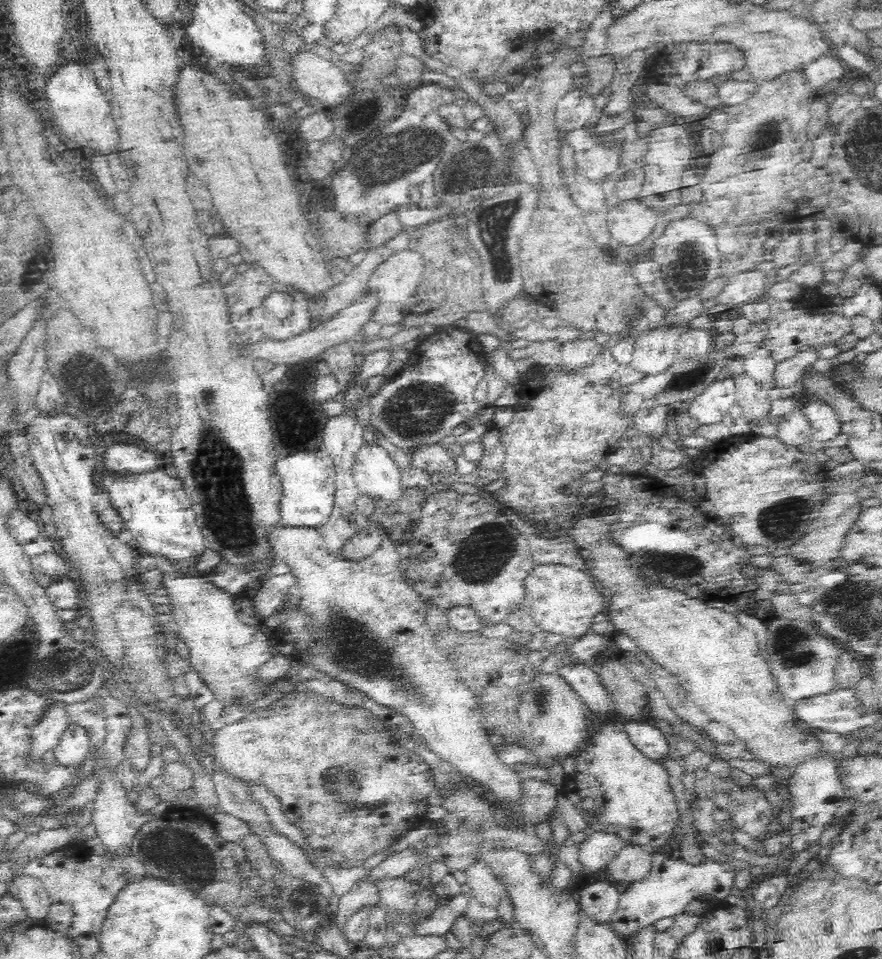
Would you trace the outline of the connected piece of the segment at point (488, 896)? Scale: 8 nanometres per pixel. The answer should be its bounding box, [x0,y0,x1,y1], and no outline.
[466,862,503,908]

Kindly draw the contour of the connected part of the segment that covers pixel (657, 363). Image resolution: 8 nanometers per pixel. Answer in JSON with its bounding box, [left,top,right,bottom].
[629,326,686,377]

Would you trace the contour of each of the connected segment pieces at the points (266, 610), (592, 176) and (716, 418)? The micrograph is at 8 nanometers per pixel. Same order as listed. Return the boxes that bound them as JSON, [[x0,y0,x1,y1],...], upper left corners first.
[[251,572,297,622],[576,146,622,182],[683,378,737,424]]

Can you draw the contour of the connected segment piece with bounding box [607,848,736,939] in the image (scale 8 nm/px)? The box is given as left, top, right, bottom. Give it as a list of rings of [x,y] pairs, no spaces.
[[[654,848],[651,857],[651,874],[644,881],[632,884],[622,892],[617,909],[607,922],[617,935],[625,939],[636,932],[655,926],[656,922],[664,918],[684,913],[686,904],[691,900],[712,898],[723,903],[735,890],[733,882],[736,871],[726,863],[706,858],[704,862],[690,864],[664,848]]]

